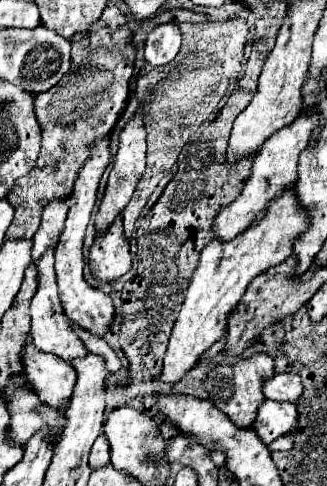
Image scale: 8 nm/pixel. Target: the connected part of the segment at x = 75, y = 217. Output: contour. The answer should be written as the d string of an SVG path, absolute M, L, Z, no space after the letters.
M106 134L106 136L98 138L96 142L92 142L90 156L78 172L78 178L74 182L70 212L68 212L68 218L66 218L66 228L64 228L60 242L58 242L58 248L56 248L56 278L58 278L58 290L60 290L60 300L62 300L64 312L80 328L86 328L88 332L92 332L94 336L100 336L100 338L110 332L116 310L114 310L110 296L106 296L104 292L100 292L96 288L90 288L82 278L82 270L84 270L82 242L84 242L84 234L86 234L86 226L88 226L92 208L96 204L98 184L100 184L100 178L102 178L106 166L110 164L110 158L112 158L110 156L110 134Z

